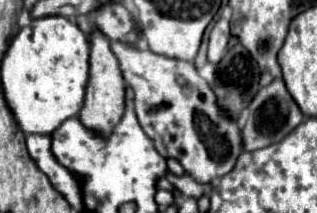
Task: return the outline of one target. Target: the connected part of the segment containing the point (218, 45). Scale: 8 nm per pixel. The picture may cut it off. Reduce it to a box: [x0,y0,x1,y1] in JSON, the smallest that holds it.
[208,19,230,65]

